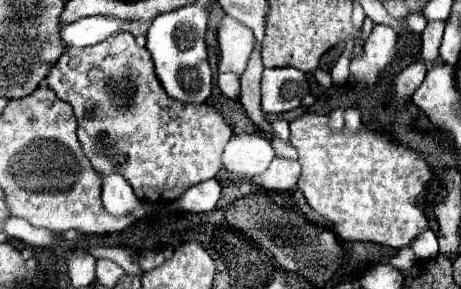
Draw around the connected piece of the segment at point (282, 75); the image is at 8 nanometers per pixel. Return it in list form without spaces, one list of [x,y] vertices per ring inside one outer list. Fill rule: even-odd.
[[[275,67],[275,69],[265,69],[263,79],[261,79],[261,111],[265,115],[279,115],[285,111],[291,111],[301,105],[301,99],[309,93],[309,83],[305,79],[305,73],[293,67]]]

